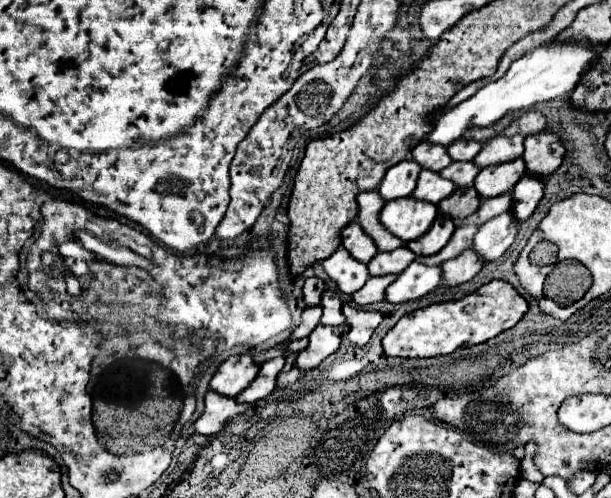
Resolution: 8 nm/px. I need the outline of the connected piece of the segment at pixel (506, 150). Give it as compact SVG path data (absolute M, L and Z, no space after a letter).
M499 135L499 139L491 139L491 143L485 143L479 151L479 155L473 159L473 163L483 169L483 167L493 167L501 163L511 163L523 155L523 137L505 137Z

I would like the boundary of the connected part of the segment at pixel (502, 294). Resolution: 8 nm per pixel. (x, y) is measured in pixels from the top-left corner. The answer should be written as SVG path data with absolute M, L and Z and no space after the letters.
M491 281L479 291L465 295L465 299L451 303L435 303L413 311L397 321L397 325L383 337L383 351L391 357L437 357L449 355L459 347L485 343L491 337L511 329L527 313L527 301L507 281Z

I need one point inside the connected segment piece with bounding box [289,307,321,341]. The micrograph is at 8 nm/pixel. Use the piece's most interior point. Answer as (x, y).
(310, 319)

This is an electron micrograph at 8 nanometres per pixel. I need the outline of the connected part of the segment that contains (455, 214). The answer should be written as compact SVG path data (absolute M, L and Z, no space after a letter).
M465 187L465 189L457 189L453 191L453 195L449 195L447 199L443 199L437 209L441 215L447 215L451 219L463 219L471 213L477 211L481 199L479 195L475 195L475 189L473 187Z

